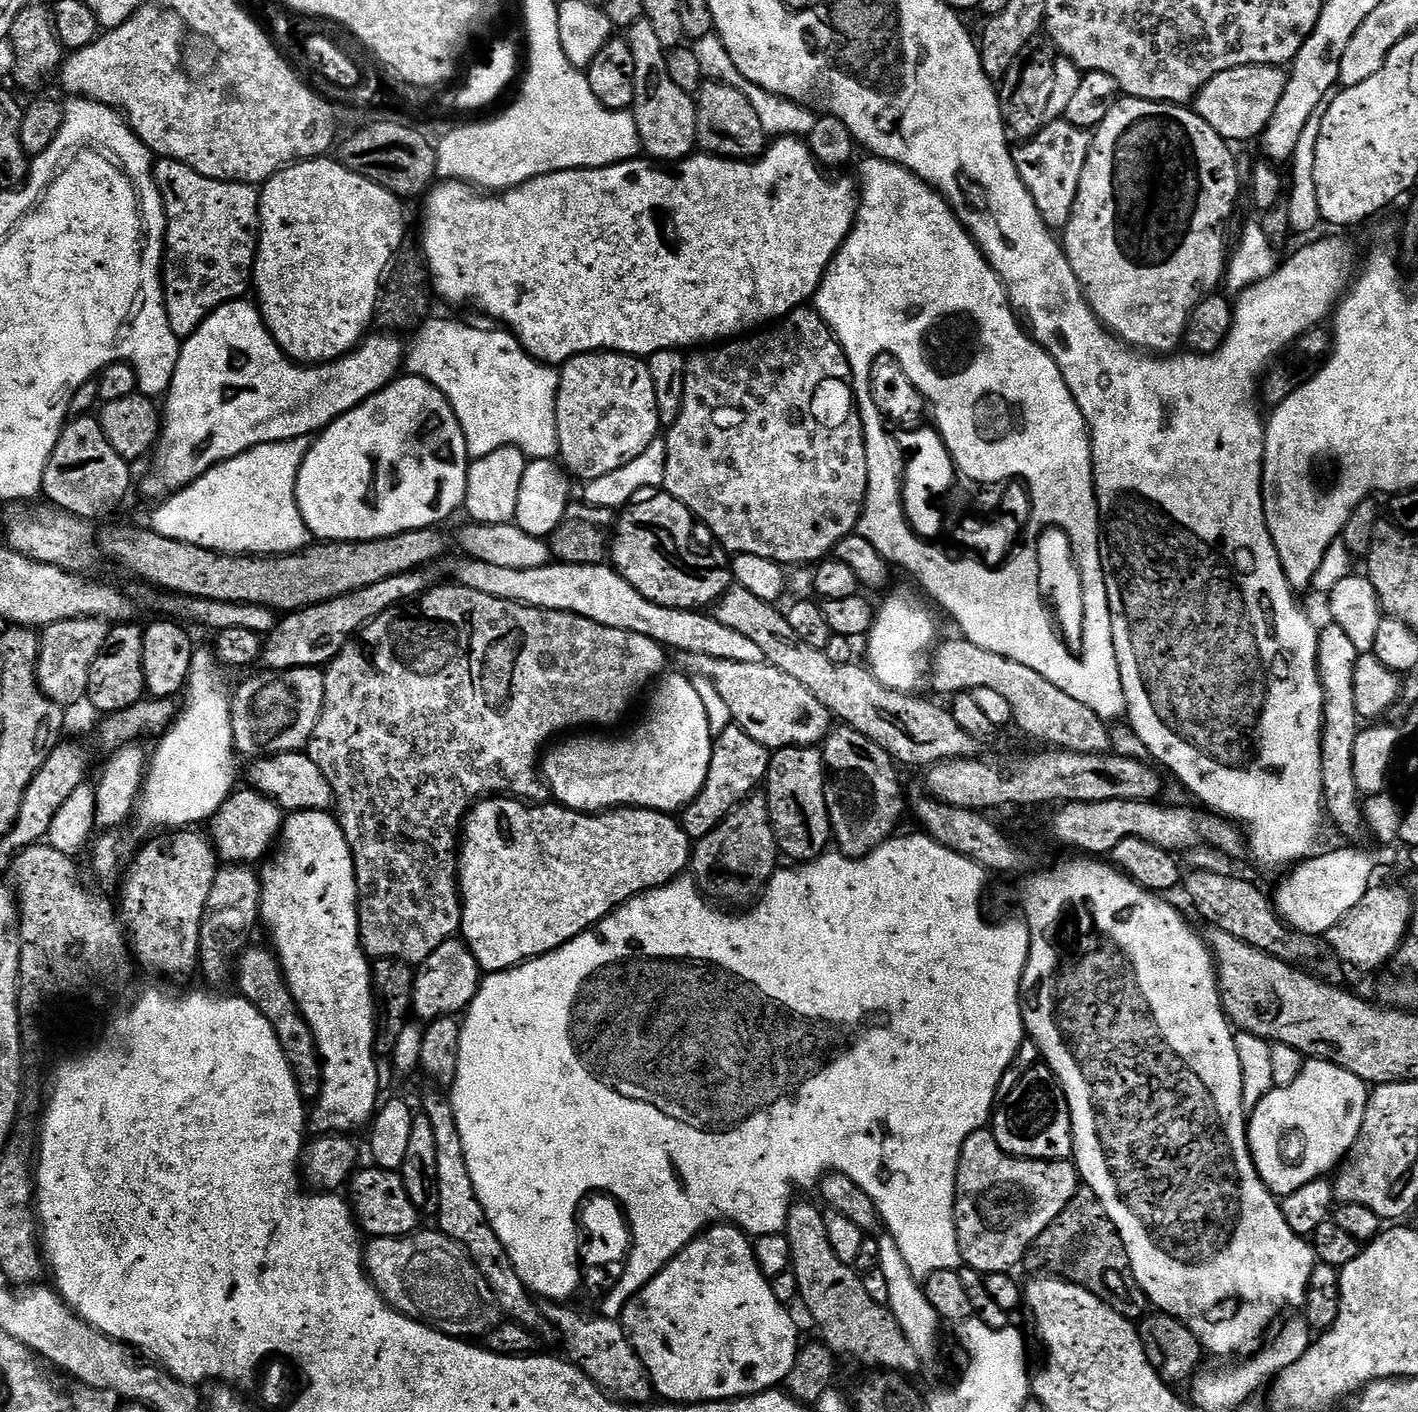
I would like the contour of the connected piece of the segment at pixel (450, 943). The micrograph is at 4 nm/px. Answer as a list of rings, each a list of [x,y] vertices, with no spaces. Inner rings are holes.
[[[453,938],[442,942],[430,958],[426,958],[416,968],[412,1010],[420,1022],[437,1020],[443,1016],[456,1016],[463,1013],[476,997],[480,988],[482,969],[463,939]]]

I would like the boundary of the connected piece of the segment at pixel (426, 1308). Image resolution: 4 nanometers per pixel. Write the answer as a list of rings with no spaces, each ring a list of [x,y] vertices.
[[[417,1230],[411,1236],[398,1238],[372,1238],[366,1244],[366,1271],[372,1279],[372,1285],[380,1291],[384,1301],[427,1328],[433,1328],[444,1336],[457,1338],[487,1337],[489,1332],[502,1323],[500,1303],[482,1274],[480,1267],[469,1257],[464,1245],[454,1242],[439,1230],[424,1232]]]

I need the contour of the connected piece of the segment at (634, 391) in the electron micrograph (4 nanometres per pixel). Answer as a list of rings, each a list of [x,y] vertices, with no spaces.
[[[583,352],[581,356],[566,361],[559,369],[559,374],[560,385],[556,395],[559,459],[576,480],[587,482],[602,478],[602,474],[614,474],[614,470],[622,470],[626,462],[634,462],[634,458],[638,458],[638,454],[642,454],[642,450],[646,450],[646,446],[650,446],[661,435],[654,378],[650,378],[650,370],[641,357],[622,352]]]

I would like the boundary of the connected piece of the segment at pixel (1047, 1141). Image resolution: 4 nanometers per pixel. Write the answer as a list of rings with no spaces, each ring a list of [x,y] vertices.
[[[1040,1062],[1022,1078],[1010,1096],[999,1101],[990,1131],[1003,1152],[1026,1160],[1072,1160],[1072,1119],[1066,1094],[1047,1064]]]

